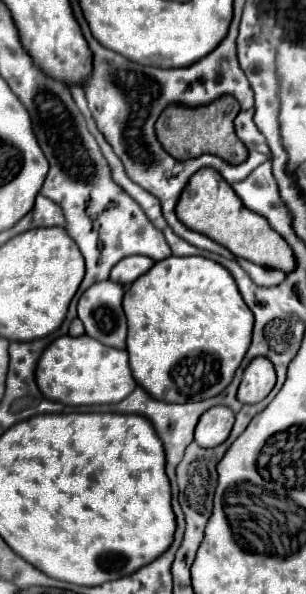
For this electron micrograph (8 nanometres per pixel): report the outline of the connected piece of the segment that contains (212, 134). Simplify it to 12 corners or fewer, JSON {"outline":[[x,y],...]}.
{"outline":[[232,95],[170,103],[156,137],[174,159],[212,153],[242,163]]}

